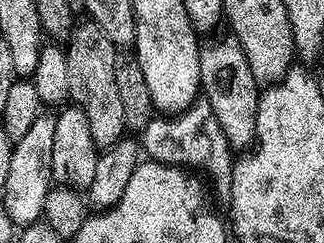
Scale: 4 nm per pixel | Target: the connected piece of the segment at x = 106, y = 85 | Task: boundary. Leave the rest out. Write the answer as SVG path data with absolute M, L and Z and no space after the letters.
M92 21L78 22L67 38L64 48L67 61L67 78L69 99L80 101L87 113L87 122L91 125L91 139L99 149L115 145L126 134L123 121L123 100L119 97L119 89L115 85L115 61L119 49Z

